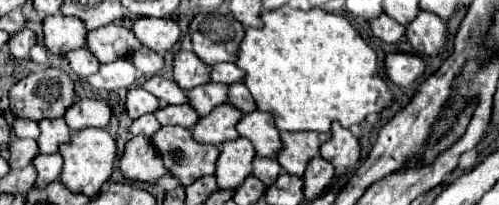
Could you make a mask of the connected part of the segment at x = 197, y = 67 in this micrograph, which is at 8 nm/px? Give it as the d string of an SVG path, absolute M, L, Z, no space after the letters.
M177 52L173 58L173 80L181 90L191 90L199 84L209 82L209 66L201 62L193 52Z

